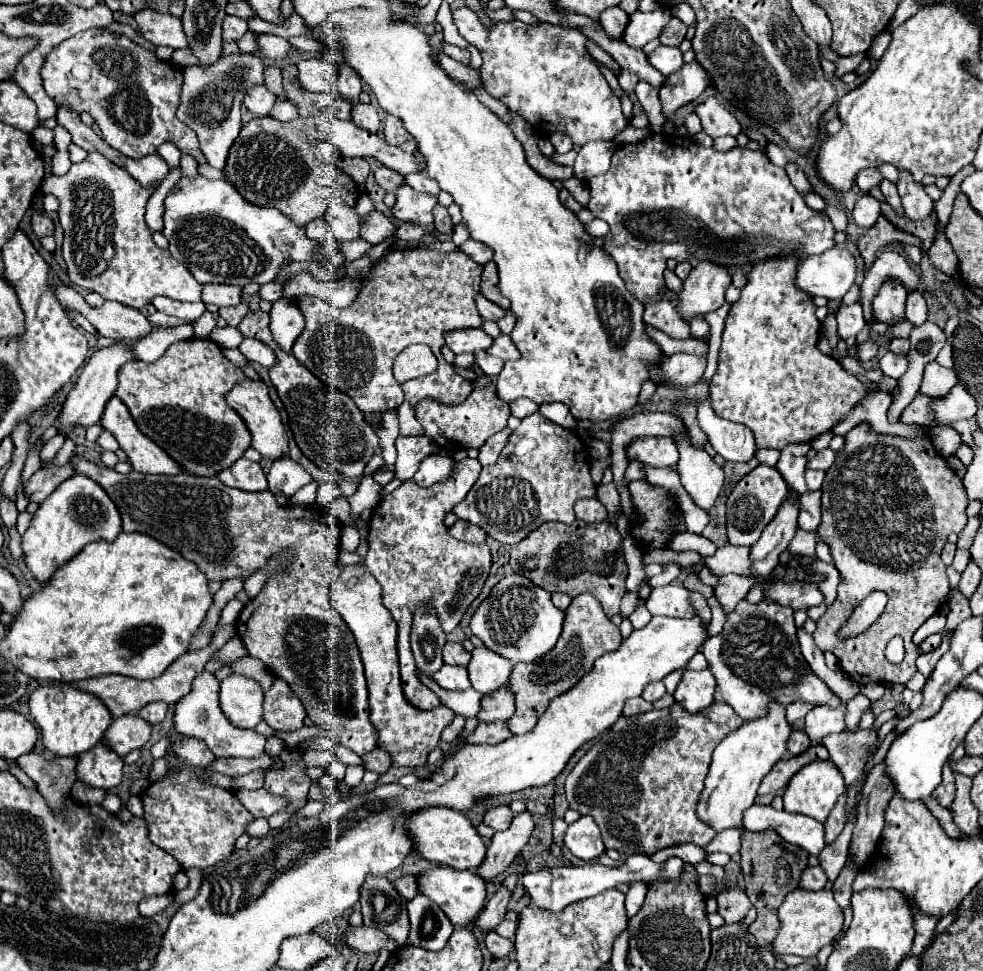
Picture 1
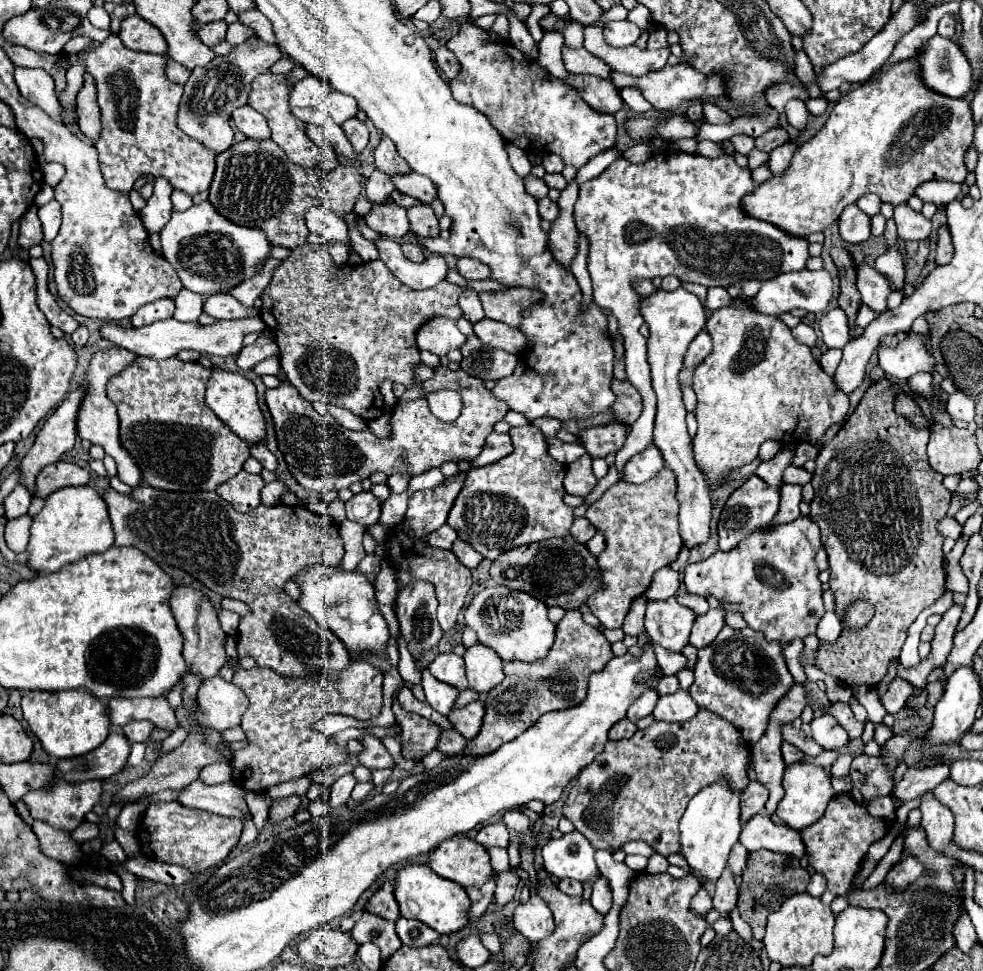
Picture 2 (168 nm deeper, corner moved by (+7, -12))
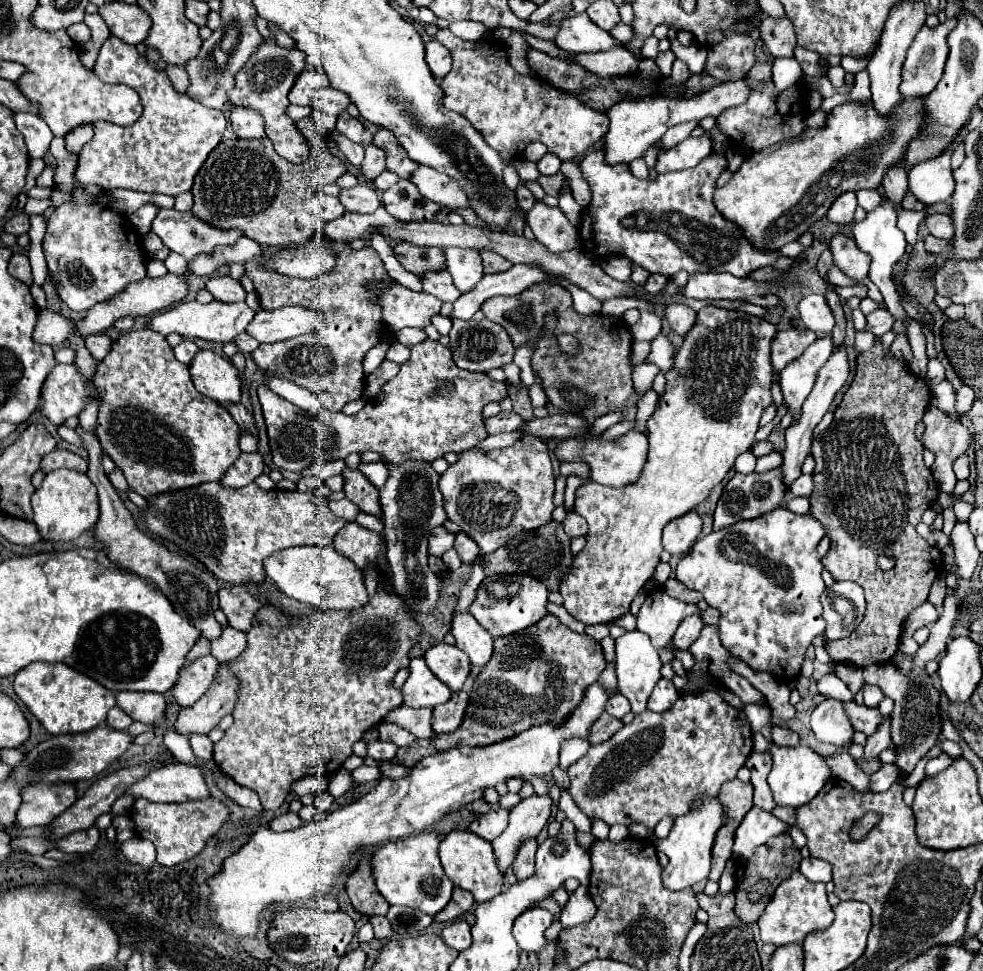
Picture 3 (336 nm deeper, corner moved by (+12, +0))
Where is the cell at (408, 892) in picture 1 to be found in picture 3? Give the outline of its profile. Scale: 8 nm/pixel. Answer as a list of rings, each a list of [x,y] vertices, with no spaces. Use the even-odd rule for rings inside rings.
[[[363,859],[361,865],[357,867],[357,871],[351,873],[351,877],[347,881],[347,893],[349,893],[353,907],[367,917],[385,915],[389,911],[389,905],[385,903],[383,895],[379,895],[379,891],[375,887],[371,863],[367,859]]]

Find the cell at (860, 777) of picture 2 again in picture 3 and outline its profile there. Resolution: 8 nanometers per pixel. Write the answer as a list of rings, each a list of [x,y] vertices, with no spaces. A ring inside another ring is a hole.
[[[861,757],[861,759],[857,759],[857,767],[861,767],[861,771],[865,771],[865,773],[879,771],[879,767],[881,767],[881,765],[883,765],[883,761],[881,761],[879,757],[871,757],[871,759]]]

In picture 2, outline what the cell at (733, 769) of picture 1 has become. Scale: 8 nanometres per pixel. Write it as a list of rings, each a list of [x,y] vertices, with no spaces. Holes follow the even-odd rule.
[[[724,781],[696,793],[680,819],[680,853],[686,859],[692,875],[698,879],[716,881],[726,867],[728,855],[732,845],[738,841],[740,831],[740,793],[728,789]]]

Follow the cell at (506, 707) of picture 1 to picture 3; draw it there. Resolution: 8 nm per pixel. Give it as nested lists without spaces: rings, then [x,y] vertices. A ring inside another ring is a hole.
[[[459,691],[459,693],[453,693],[447,703],[433,709],[435,733],[451,733],[459,727],[459,723],[463,721],[463,711],[467,709],[467,699],[469,695]]]

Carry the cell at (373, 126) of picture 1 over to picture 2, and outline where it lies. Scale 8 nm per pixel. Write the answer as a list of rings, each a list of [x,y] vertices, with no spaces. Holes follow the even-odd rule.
[[[350,119],[350,121],[342,123],[342,129],[356,153],[360,153],[368,145],[368,127],[360,119]]]

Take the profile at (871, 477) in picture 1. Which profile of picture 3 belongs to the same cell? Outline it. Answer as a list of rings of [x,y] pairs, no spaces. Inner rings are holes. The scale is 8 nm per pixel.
[[[877,339],[869,353],[857,357],[857,373],[843,395],[841,405],[835,411],[835,419],[823,435],[813,439],[811,455],[817,461],[813,471],[815,489],[809,497],[811,515],[823,523],[827,537],[831,539],[829,553],[821,559],[823,567],[833,575],[835,581],[855,581],[865,585],[867,611],[859,627],[845,639],[835,639],[827,643],[827,653],[835,663],[851,663],[857,667],[869,667],[875,663],[887,663],[893,659],[901,639],[901,627],[909,613],[927,601],[929,589],[943,569],[943,555],[937,547],[931,547],[919,533],[917,525],[925,509],[939,495],[939,487],[923,465],[923,445],[915,437],[915,425],[921,421],[925,409],[929,407],[929,387],[923,379],[915,377],[907,365],[897,361],[891,353],[887,355]],[[879,557],[891,557],[895,567],[883,571],[877,565]]]

